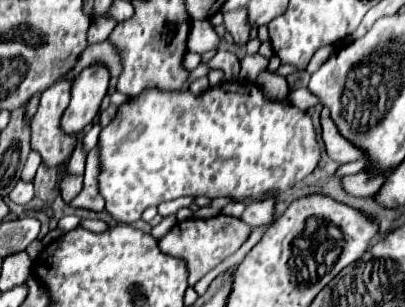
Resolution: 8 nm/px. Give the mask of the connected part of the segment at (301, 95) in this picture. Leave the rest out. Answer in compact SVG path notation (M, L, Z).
M303 88L303 90L293 90L293 92L289 94L289 100L291 100L293 106L297 106L297 108L301 108L301 110L309 110L311 106L319 104L319 98L313 96L307 88Z

